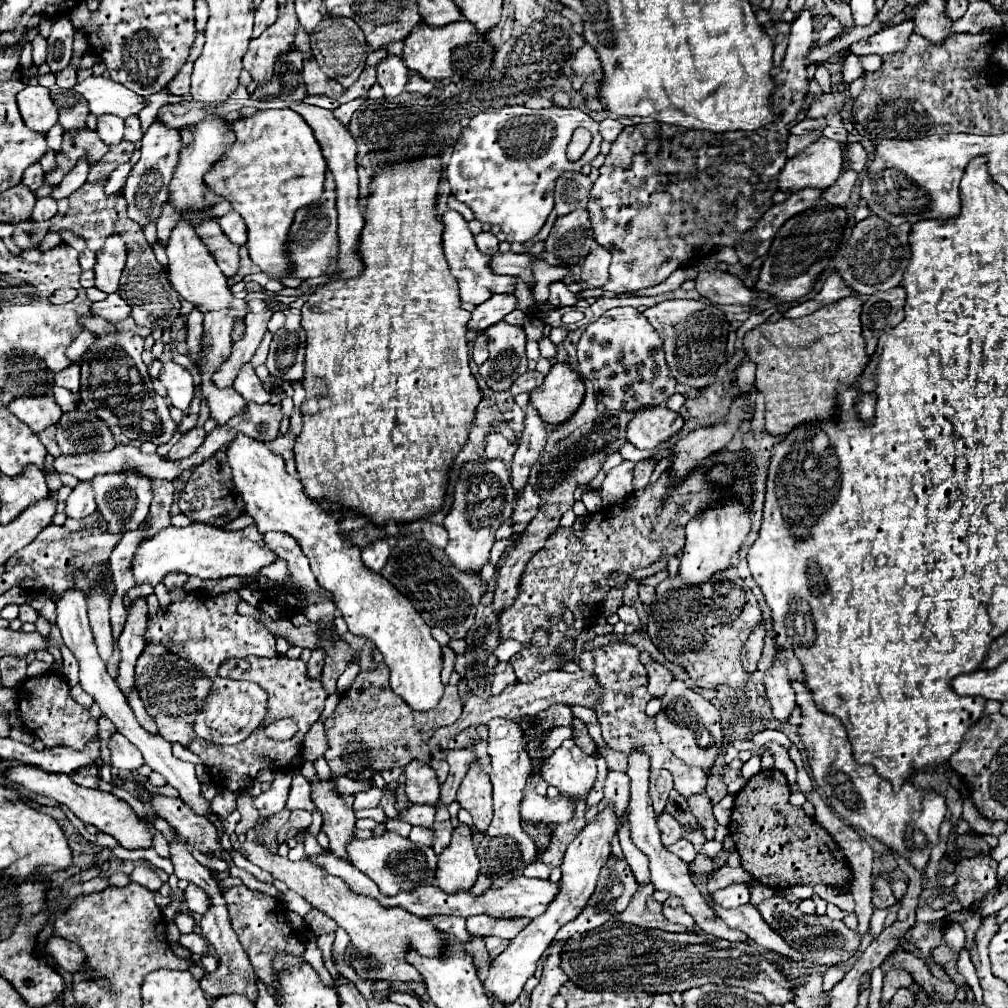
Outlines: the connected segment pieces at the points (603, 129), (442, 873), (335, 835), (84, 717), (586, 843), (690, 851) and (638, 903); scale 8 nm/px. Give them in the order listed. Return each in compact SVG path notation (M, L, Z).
M606 118L606 120L602 120L600 122L600 134L602 134L602 138L606 140L606 142L614 142L616 138L618 138L618 134L624 130L624 124L620 122L620 120L616 120L616 118Z
M458 824L452 830L452 840L438 856L436 880L444 892L456 892L458 888L472 888L478 876L478 856L472 844L472 830L466 824Z
M310 762L302 766L302 776L312 782L312 802L324 818L324 832L330 838L330 850L346 858L346 840L354 836L354 796L338 796L334 788L322 788L322 780L316 776L316 770Z
M52 670L36 678L26 678L18 686L18 696L20 696L18 710L24 726L32 734L36 734L48 748L66 744L74 750L84 750L86 742L90 742L98 734L96 718L92 718L84 706L70 698L70 686L60 672Z
M606 808L606 812L600 812L598 820L594 820L594 824L588 824L580 832L580 836L576 836L576 840L568 846L564 862L562 862L562 878L558 882L558 886L560 886L558 896L554 896L548 910L542 916L538 916L536 920L532 920L510 942L510 946L492 962L488 978L484 980L484 988L486 988L486 992L490 992L490 998L502 1000L502 1004L510 1004L520 996L526 980L534 976L536 964L538 964L540 956L544 954L544 950L552 944L556 932L584 910L588 898L592 896L592 892L596 888L598 874L610 856L610 840L614 838L614 834L616 834L614 812L610 812L610 808Z
M680 838L676 844L668 846L668 850L670 850L672 854L676 854L676 856L678 856L680 860L684 860L684 862L692 862L694 856L696 856L696 850L694 850L692 842L688 842L686 838Z
M652 884L640 886L638 892L634 894L634 900L630 902L626 914L618 914L616 920L626 922L626 924L634 924L634 926L640 926L640 928L660 928L660 930L666 930L666 932L686 932L684 926L676 926L676 924L668 922L662 914L650 914L646 910L646 898L652 896L652 892L654 892Z

